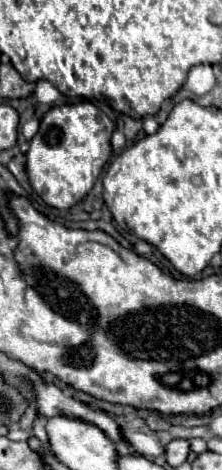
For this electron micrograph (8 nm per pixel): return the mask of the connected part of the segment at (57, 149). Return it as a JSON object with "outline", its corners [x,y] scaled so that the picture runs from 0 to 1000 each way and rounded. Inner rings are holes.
{"outline":[[[419,219],[230,228],[185,253],[167,287],[122,321],[122,377],[158,411],[248,445],[320,445],[428,394],[473,347],[500,334],[509,257]]]}

